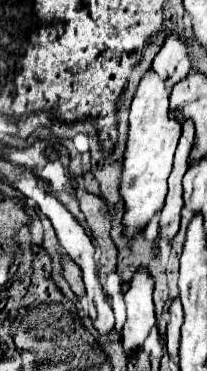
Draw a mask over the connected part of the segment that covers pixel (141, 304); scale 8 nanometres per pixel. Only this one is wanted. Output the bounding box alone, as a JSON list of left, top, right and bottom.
[122,269,154,353]

